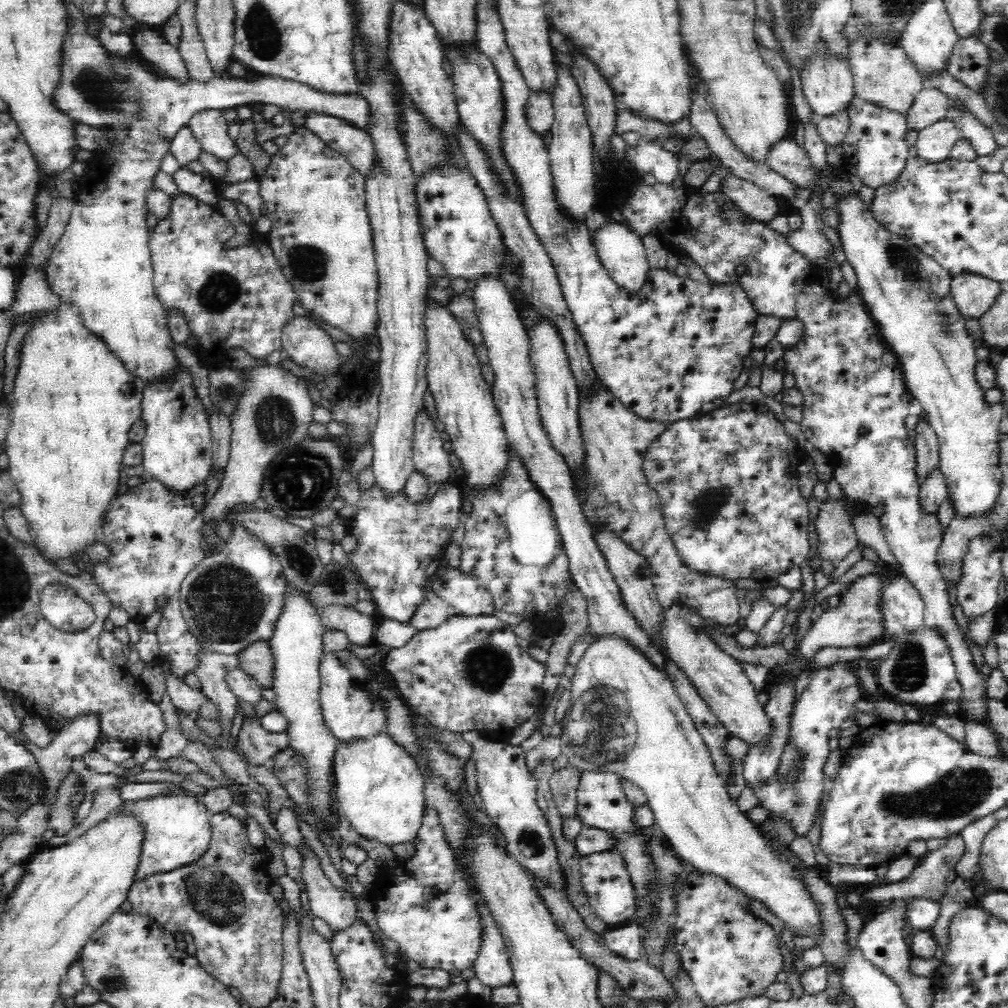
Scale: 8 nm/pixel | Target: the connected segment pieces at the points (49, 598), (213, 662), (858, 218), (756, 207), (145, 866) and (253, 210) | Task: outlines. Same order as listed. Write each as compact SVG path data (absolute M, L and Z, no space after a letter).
M60 584L42 590L40 609L46 620L61 631L81 631L94 622L92 607L84 599L77 598L74 590Z
M202 650L195 675L200 679L201 691L208 696L213 706L221 714L221 725L228 733L231 730L232 718L236 714L236 695L231 691L226 680L228 672L239 667L237 655L213 653Z
M851 192L848 198L844 198L842 202L838 202L838 208L840 208L840 232L839 238L841 238L844 252L846 253L846 259L854 268L854 272L857 276L857 293L864 301L865 308L868 309L869 315L872 317L874 324L877 325L878 334L883 338L884 343L888 349L896 355L900 369L904 377L907 389L911 393L912 398L917 398L923 408L923 412L927 415L927 422L935 430L939 440L939 454L940 454L940 472L946 478L947 494L950 495L950 499L954 501L953 510L956 510L955 517L985 517L989 510L993 508L994 502L997 501L997 497L1000 493L999 480L997 476L997 470L999 467L999 448L998 448L998 426L1000 420L1004 416L1004 406L1002 403L998 403L990 406L985 401L985 391L981 386L978 386L976 377L974 376L976 363L979 361L974 354L974 339L970 336L968 329L965 327L967 319L962 316L959 311L955 300L951 296L951 279L954 278L948 270L943 269L941 264L938 264L930 256L923 254L918 249L918 246L914 246L911 242L908 242L905 238L902 238L898 234L894 234L886 227L883 227L881 223L874 218L870 209L866 209L866 205L860 199L858 192Z
M734 173L720 180L718 191L731 198L740 210L759 221L769 221L779 214L778 200L753 182L738 178Z
M168 792L160 796L150 796L142 800L126 800L120 805L124 810L136 815L145 827L142 838L140 860L133 881L147 879L151 875L173 871L197 861L211 840L209 814L194 795L189 792Z
M248 180L240 184L229 184L222 193L219 194L219 200L227 205L231 200L238 200L239 204L244 204L252 216L251 225L256 224L258 218L264 213L261 194L258 193L258 182Z

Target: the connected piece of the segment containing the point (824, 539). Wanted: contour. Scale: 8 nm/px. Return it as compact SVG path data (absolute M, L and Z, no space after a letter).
M846 495L844 496L849 502L828 496L824 502L819 503L818 515L814 520L817 536L816 553L818 558L820 558L821 563L829 561L833 566L838 564L838 562L846 560L848 554L860 545L857 537L858 533L856 533L856 527L854 527L854 518L858 514L862 515L871 512L866 502L852 501Z

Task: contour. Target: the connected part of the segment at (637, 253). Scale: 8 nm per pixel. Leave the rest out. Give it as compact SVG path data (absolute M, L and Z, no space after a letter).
M610 220L606 228L596 232L593 243L602 266L621 290L628 291L630 295L636 294L646 284L647 274L651 268L641 238L634 231L628 230L625 225L616 224L615 220Z

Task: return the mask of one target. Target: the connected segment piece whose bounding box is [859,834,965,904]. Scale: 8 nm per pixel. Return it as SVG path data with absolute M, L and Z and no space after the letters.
M960 834L949 836L947 843L938 847L938 850L928 851L920 857L918 866L908 875L908 878L892 884L867 888L859 895L860 899L873 903L895 899L926 899L940 904L947 890L947 875L958 864L964 850L964 841Z

